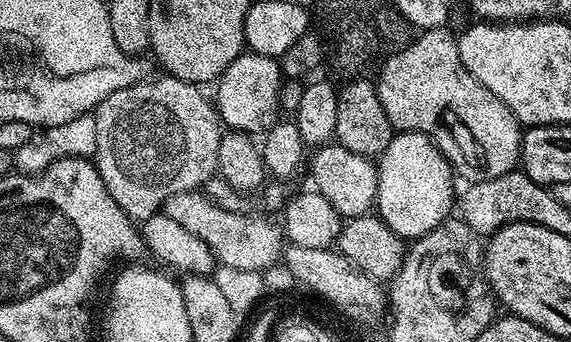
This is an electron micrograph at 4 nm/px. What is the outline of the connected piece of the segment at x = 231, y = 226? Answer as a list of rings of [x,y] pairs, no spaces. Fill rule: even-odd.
[[[203,190],[173,194],[162,206],[162,212],[173,222],[185,226],[189,234],[197,234],[205,246],[215,256],[216,261],[224,268],[249,270],[262,273],[263,269],[280,263],[285,247],[285,237],[280,225],[263,216],[251,212],[234,213],[223,210],[211,201]]]

